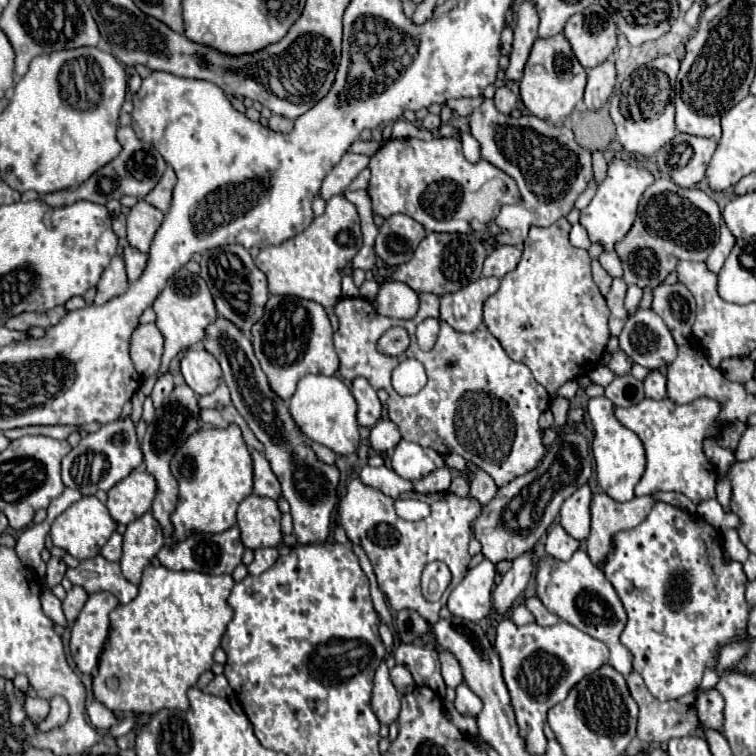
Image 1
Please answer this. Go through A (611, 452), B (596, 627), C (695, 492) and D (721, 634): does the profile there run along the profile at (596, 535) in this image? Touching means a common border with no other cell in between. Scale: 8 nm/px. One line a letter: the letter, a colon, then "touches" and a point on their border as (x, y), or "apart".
A: touches (616, 499)
B: touches (589, 559)
C: touches (644, 494)
D: touches (626, 529)

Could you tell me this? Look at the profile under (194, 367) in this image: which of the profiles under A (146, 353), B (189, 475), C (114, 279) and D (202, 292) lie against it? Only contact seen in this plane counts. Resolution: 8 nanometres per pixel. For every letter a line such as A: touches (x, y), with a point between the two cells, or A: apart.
A: apart
B: apart
C: apart
D: touches (187, 349)

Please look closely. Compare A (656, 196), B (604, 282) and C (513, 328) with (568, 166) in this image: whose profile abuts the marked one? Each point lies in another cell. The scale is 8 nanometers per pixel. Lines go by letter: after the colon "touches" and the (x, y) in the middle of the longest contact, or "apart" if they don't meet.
A: apart
B: apart
C: touches (540, 227)

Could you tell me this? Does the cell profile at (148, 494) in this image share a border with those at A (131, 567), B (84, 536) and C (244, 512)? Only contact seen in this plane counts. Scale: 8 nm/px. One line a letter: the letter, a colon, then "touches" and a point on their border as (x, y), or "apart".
A: touches (138, 517)
B: touches (110, 514)
C: apart

